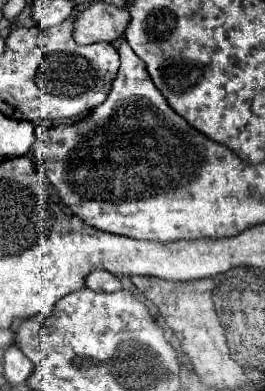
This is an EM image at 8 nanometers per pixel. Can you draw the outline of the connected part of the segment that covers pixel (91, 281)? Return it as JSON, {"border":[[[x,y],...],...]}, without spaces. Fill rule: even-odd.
{"border":[[[92,271],[86,277],[86,287],[90,287],[96,293],[110,293],[110,291],[120,291],[122,283],[116,275],[108,271]]]}

